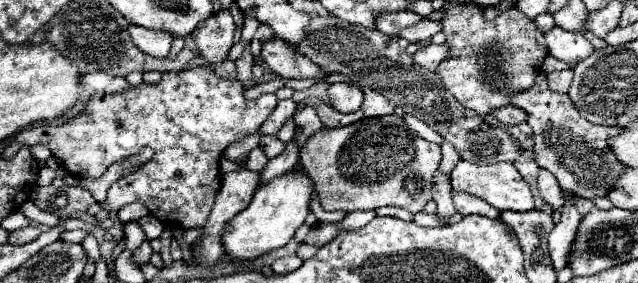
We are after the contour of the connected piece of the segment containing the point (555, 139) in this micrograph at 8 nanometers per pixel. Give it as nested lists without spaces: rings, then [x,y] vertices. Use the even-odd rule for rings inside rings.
[[[544,72],[536,76],[536,82],[530,90],[518,92],[512,96],[512,106],[518,106],[528,114],[528,124],[534,134],[534,152],[540,168],[552,172],[562,186],[562,190],[572,190],[580,198],[594,200],[598,196],[606,196],[608,186],[620,178],[622,166],[612,150],[608,150],[608,138],[620,134],[618,126],[600,126],[592,124],[580,116],[580,112],[572,106],[568,94],[552,92],[546,84]]]

